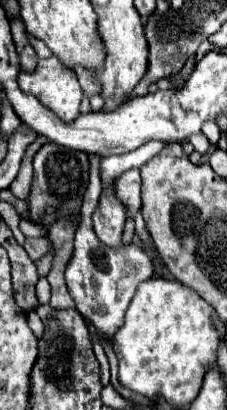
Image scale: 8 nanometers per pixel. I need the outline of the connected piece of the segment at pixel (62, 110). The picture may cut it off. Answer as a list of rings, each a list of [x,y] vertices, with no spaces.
[[[58,58],[40,60],[34,72],[20,72],[18,86],[22,92],[36,96],[64,122],[72,122],[80,114],[82,90],[74,72],[66,70]]]

